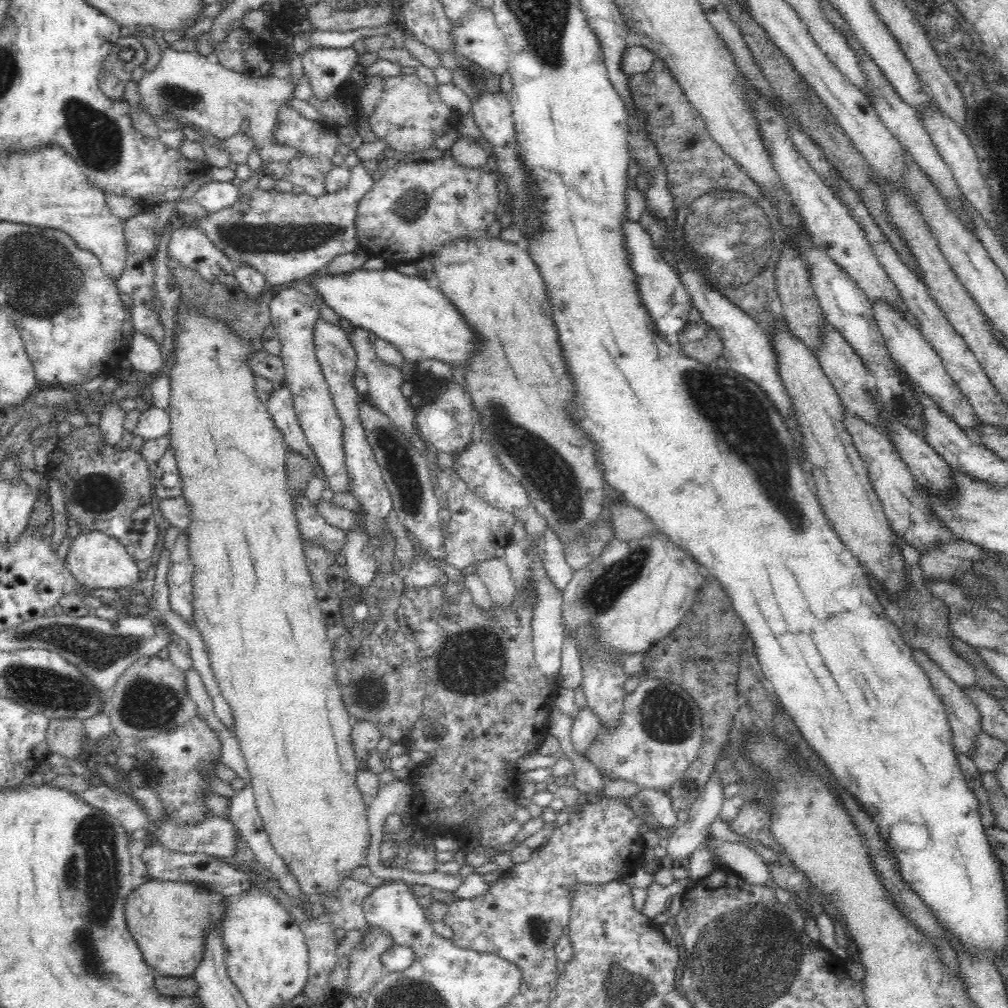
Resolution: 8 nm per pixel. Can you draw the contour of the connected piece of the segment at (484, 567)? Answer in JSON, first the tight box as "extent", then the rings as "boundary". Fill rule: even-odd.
{"extent":[477,559,516,607],"boundary":[[[489,559],[477,566],[480,580],[488,589],[492,602],[500,607],[512,602],[516,587],[510,575],[510,567],[504,559]]]}

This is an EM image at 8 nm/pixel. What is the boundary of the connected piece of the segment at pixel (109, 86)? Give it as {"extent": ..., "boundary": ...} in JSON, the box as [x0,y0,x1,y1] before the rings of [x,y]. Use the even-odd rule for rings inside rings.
{"extent":[99,36,146,99],"boundary":[[[134,36],[119,38],[118,42],[109,50],[110,54],[103,62],[100,71],[99,86],[102,93],[112,99],[122,99],[126,83],[131,80],[131,72],[138,64],[146,62],[146,52]],[[124,48],[132,50],[132,58],[124,62],[119,53]]]}

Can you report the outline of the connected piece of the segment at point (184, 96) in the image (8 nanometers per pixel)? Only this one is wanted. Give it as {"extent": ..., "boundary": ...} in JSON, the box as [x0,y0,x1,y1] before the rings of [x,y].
{"extent":[136,47,303,164],"boundary":[[[168,47],[161,53],[158,63],[149,71],[144,72],[144,76],[136,82],[136,86],[138,87],[138,96],[140,96],[137,110],[150,114],[156,122],[164,121],[166,116],[169,116],[175,120],[183,120],[187,124],[200,126],[203,130],[210,132],[212,136],[224,140],[238,133],[242,120],[248,118],[249,132],[255,140],[255,148],[257,148],[263,164],[288,162],[298,155],[303,155],[303,152],[297,147],[280,144],[272,139],[271,133],[277,122],[278,110],[286,100],[293,98],[290,95],[292,94],[292,85],[282,78],[276,78],[270,74],[258,76],[258,78],[249,74],[244,75],[228,70],[214,62],[213,59],[196,51],[178,52]]]}

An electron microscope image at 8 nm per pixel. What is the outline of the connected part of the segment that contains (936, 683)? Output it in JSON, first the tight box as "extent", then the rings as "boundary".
{"extent":[912,649,984,759],"boundary":[[[914,649],[912,654],[914,660],[924,669],[924,672],[930,679],[936,695],[944,703],[948,721],[950,721],[950,727],[952,727],[952,733],[954,733],[954,740],[952,740],[954,750],[957,754],[972,759],[972,752],[978,746],[978,736],[984,732],[982,721],[980,721],[980,712],[978,712],[976,704],[969,698],[969,694],[965,694],[965,690],[961,686],[958,686],[926,652],[922,651],[922,649]]]}

